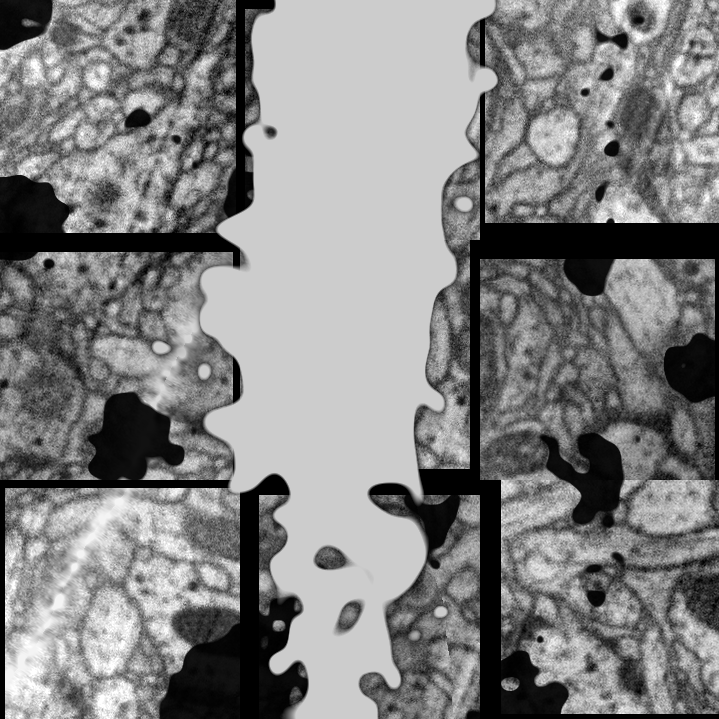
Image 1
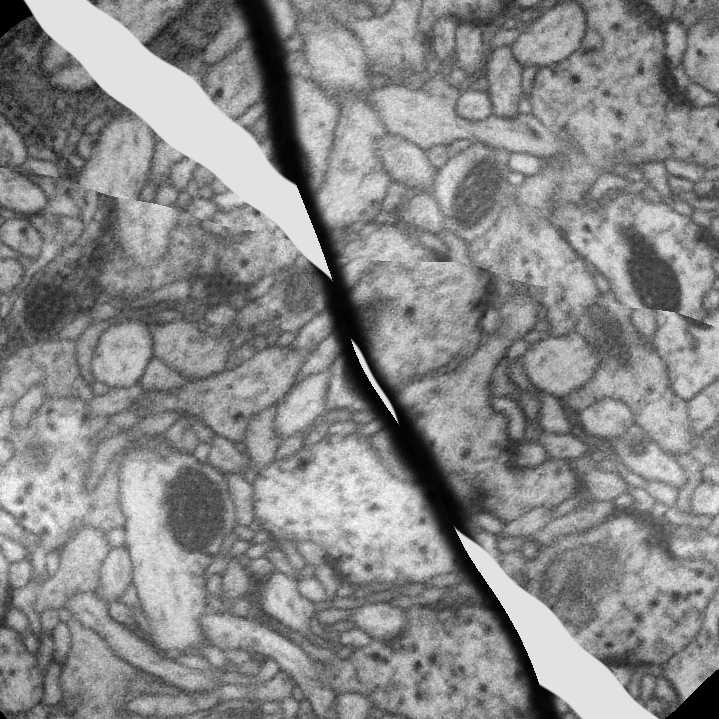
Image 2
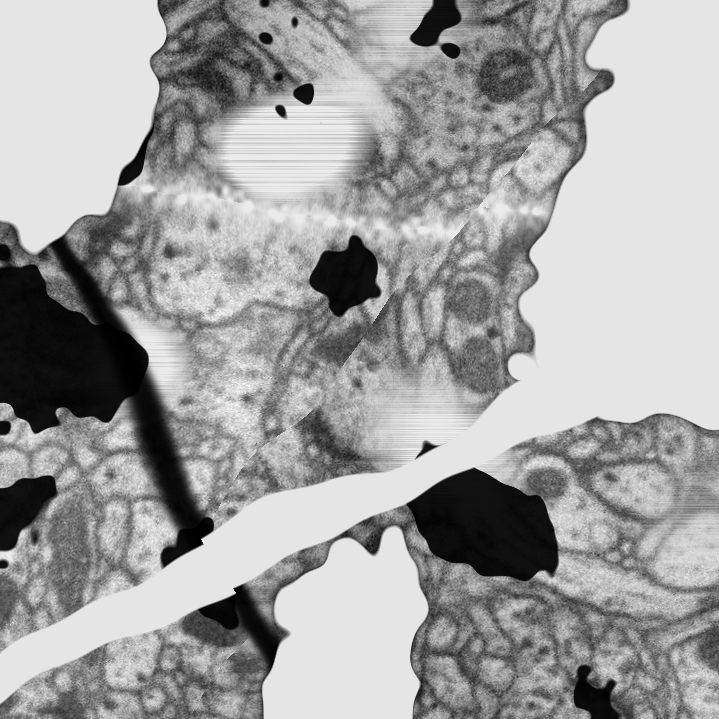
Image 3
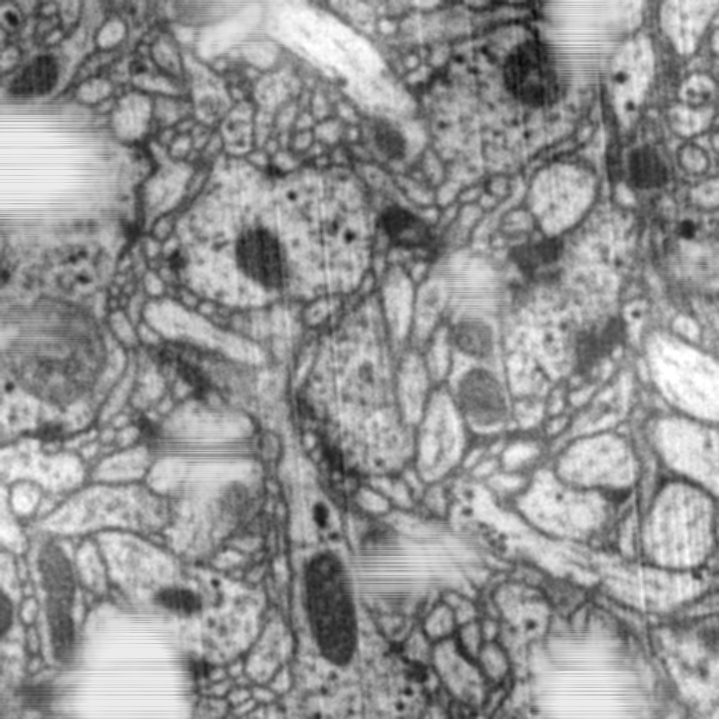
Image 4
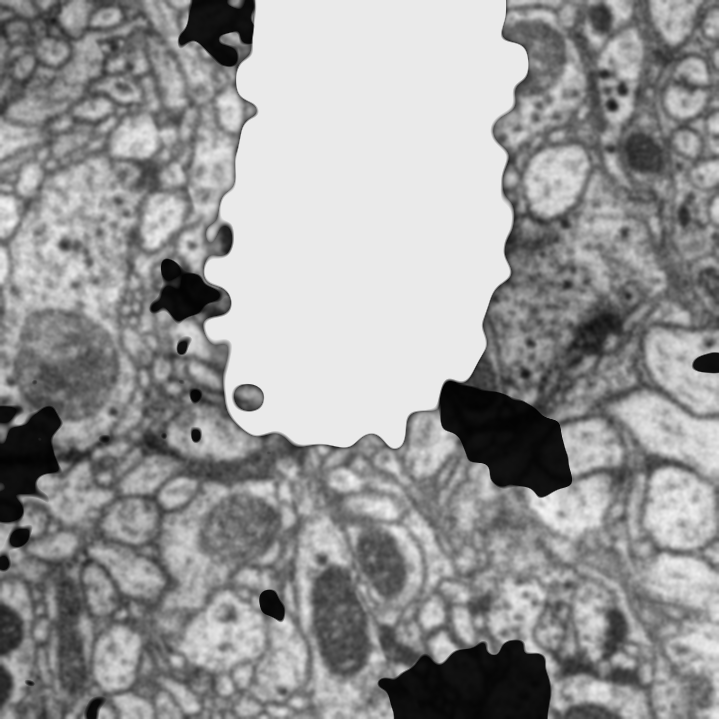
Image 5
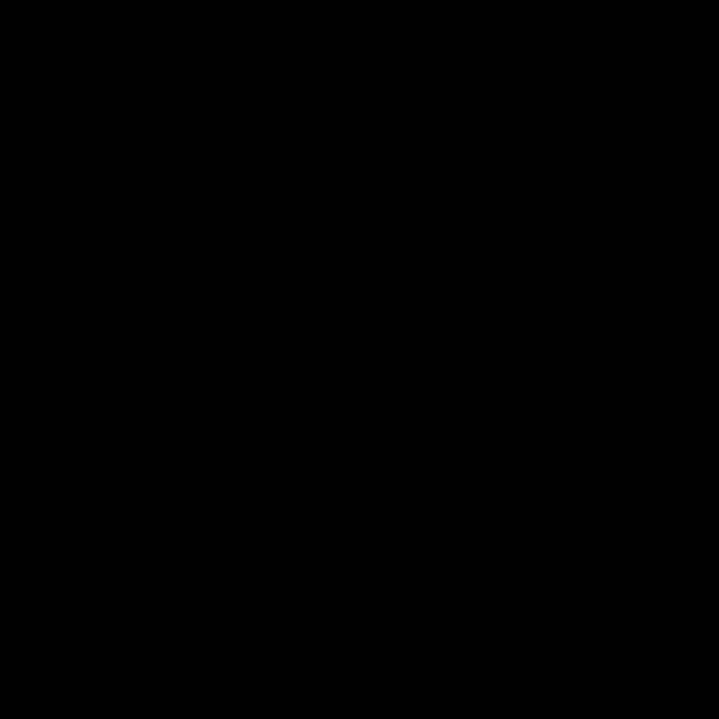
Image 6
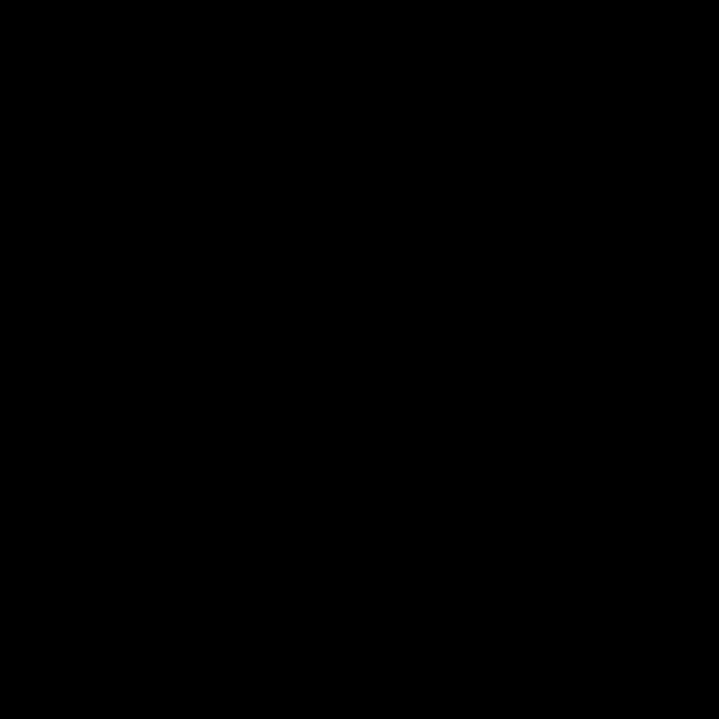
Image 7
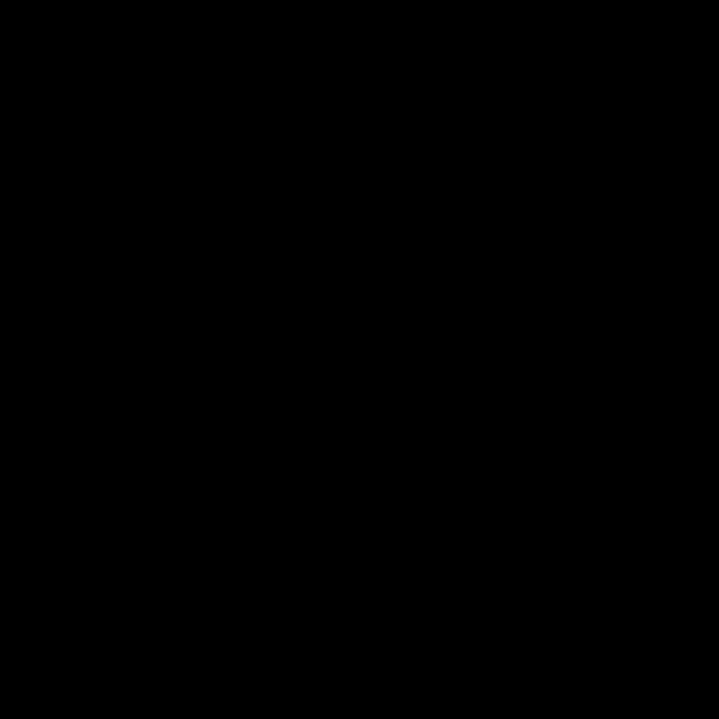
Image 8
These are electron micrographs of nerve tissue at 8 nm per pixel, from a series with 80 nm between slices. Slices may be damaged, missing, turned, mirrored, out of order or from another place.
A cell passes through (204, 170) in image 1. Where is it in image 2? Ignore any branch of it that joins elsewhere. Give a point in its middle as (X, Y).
(378, 619)

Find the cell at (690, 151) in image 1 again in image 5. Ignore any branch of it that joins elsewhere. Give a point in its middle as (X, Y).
(705, 174)

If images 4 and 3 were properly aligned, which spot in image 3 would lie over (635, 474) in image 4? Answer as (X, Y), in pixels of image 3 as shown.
(665, 500)

